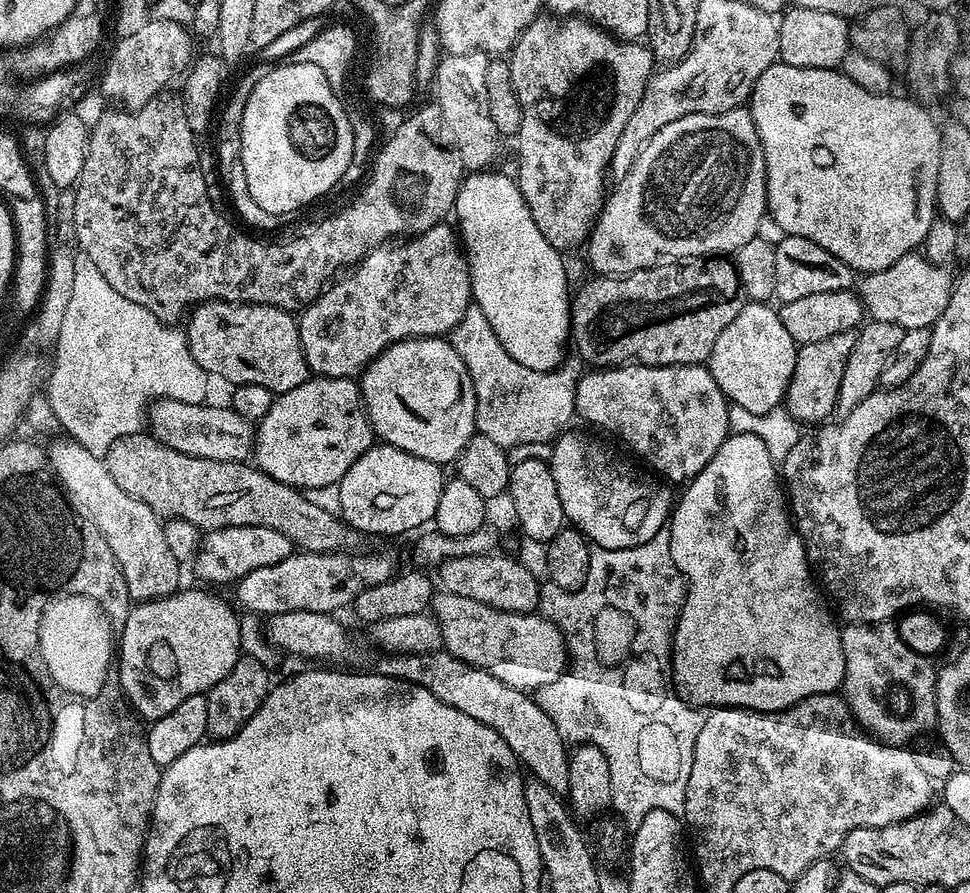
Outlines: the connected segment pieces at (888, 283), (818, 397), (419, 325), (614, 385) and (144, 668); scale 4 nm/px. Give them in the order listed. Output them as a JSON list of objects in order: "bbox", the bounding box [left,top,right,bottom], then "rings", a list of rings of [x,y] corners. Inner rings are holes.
[{"bbox":[858,254,954,331],"rings":[[[909,254],[898,258],[898,262],[894,262],[894,266],[886,266],[886,270],[881,272],[869,272],[863,277],[864,280],[858,284],[858,295],[861,306],[865,315],[872,322],[889,323],[903,328],[904,331],[910,329],[929,329],[942,316],[943,310],[946,310],[946,302],[952,293],[954,283],[953,273],[948,273],[947,267],[939,264],[932,264],[931,261],[924,258],[920,254]]]},{"bbox":[783,332,856,426],"rings":[[[843,332],[842,334],[834,334],[831,338],[822,338],[822,342],[810,342],[809,344],[802,344],[802,345],[799,345],[799,347],[797,347],[796,361],[794,362],[794,372],[792,374],[792,377],[790,378],[790,382],[788,383],[788,393],[784,396],[784,403],[783,403],[783,407],[789,413],[789,415],[792,416],[793,420],[799,422],[801,425],[804,425],[804,426],[807,426],[807,424],[816,424],[816,423],[817,423],[816,425],[819,425],[821,422],[824,422],[824,421],[819,422],[819,420],[826,419],[828,415],[831,417],[833,415],[833,413],[835,413],[836,402],[838,400],[838,386],[842,386],[842,370],[846,370],[846,358],[850,358],[850,350],[854,350],[854,342],[855,341],[856,341],[856,332]]]},{"bbox":[298,222,473,378],"rings":[[[441,222],[433,226],[430,230],[419,232],[417,236],[409,236],[401,239],[399,242],[381,244],[380,247],[375,248],[373,252],[365,254],[358,263],[352,265],[352,267],[347,269],[343,274],[337,275],[316,300],[310,301],[310,303],[302,309],[298,316],[298,323],[300,326],[302,354],[308,363],[309,373],[317,376],[329,376],[330,378],[342,378],[343,376],[356,378],[359,377],[360,373],[364,371],[364,367],[366,367],[377,354],[382,350],[386,350],[390,345],[397,344],[403,340],[412,340],[415,336],[443,337],[445,334],[451,333],[454,326],[458,326],[458,322],[466,315],[470,305],[473,303],[472,279],[468,273],[468,261],[462,251],[461,241],[458,239],[453,225],[451,223],[449,224],[450,225],[448,225],[448,222]]]},{"bbox":[576,364,730,485],"rings":[[[626,364],[588,370],[576,384],[576,416],[586,423],[617,436],[636,456],[641,456],[657,477],[683,485],[694,477],[718,454],[724,439],[730,435],[728,426],[729,401],[724,399],[718,382],[707,367],[698,364],[675,364],[655,368],[645,364]]]},{"bbox":[118,588,242,722],"rings":[[[200,588],[184,590],[129,607],[126,622],[118,632],[123,694],[148,722],[170,714],[186,698],[208,693],[230,674],[242,655],[237,609],[212,592]]]}]

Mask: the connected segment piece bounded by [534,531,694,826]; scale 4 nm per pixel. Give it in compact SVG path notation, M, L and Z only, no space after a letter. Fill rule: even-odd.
M667 531L654 534L654 538L650 538L650 542L642 542L642 546L633 548L593 547L586 582L577 592L563 592L550 582L541 583L540 586L539 615L549 620L551 624L555 624L557 630L564 635L564 646L568 649L569 661L566 665L567 670L557 680L535 689L534 699L538 702L538 706L542 706L542 710L546 710L546 714L550 714L550 722L554 722L554 726L558 726L558 734L561 735L566 745L593 744L602 750L602 754L612 756L611 764L620 764L620 808L615 815L620 820L624 819L629 826L640 824L642 818L646 818L646 814L650 814L652 810L666 810L677 814L684 811L686 782L690 782L690 776L684 776L680 772L682 770L680 756L694 756L694 754L676 754L666 744L648 744L648 738L652 740L652 736L642 726L642 716L648 716L648 712L646 712L644 704L640 704L640 654L672 654L672 635L676 632L676 623L684 605L685 591L684 575L680 573L678 566L674 566L674 558L670 558L670 538Z

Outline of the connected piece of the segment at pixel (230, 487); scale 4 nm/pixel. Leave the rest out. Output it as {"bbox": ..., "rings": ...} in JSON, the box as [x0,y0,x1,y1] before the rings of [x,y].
{"bbox":[102,431,365,553],"rings":[[[143,431],[115,440],[102,459],[114,482],[131,498],[145,503],[160,518],[185,519],[199,530],[266,526],[270,530],[278,530],[278,534],[286,534],[301,553],[359,553],[365,547],[365,533],[351,528],[339,515],[314,506],[301,489],[264,475],[251,463],[194,458],[190,454],[170,450],[170,446]]]}

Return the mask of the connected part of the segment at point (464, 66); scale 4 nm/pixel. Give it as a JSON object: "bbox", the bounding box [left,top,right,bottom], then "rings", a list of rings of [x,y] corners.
{"bbox":[435,52,498,173],"rings":[[[483,52],[445,55],[436,68],[435,107],[440,110],[443,127],[452,135],[451,147],[460,160],[461,169],[469,173],[489,167],[496,156],[498,133],[494,122],[484,110],[484,78],[489,57]]]}

